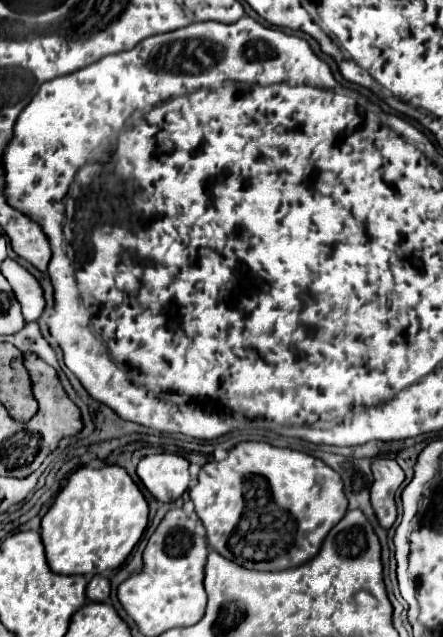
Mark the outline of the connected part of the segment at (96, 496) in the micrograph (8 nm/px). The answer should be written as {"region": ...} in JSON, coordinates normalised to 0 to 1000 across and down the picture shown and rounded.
{"region":[[[271,730],[226,736],[172,736],[153,761],[126,777],[126,786],[95,812],[95,849],[108,887],[140,903],[221,903],[239,893],[266,893],[334,824],[334,786],[316,765]]]}

